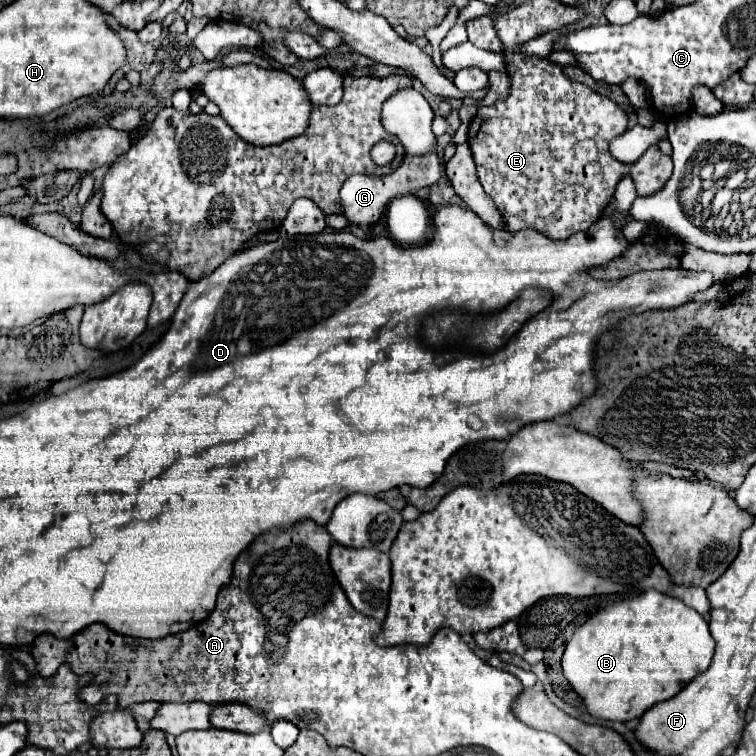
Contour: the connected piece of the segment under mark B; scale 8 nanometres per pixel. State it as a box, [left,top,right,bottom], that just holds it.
[563,590,715,722]

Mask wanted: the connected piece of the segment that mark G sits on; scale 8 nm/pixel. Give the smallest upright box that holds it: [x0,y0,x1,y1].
[339,152,441,224]

